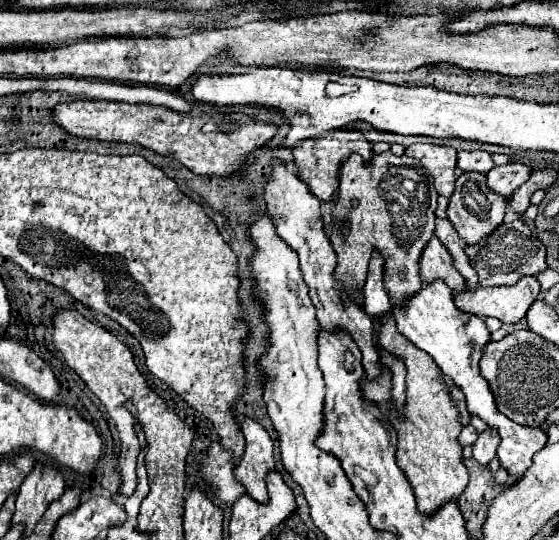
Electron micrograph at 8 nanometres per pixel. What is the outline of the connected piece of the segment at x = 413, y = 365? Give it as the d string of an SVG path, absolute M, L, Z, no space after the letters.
M391 314L379 316L379 324L381 324L381 328L379 328L377 344L385 352L389 352L405 362L407 402L403 406L403 412L395 410L395 406L391 402L391 370L385 364L381 364L383 370L381 370L379 378L375 378L375 380L361 378L361 382L359 382L361 396L367 402L373 402L381 410L381 414L389 420L389 424L397 430L397 438L399 438L397 464L405 472L405 478L409 480L409 484L415 492L419 512L431 514L445 502L457 500L457 496L465 490L465 486L469 482L467 468L461 462L463 446L457 442L457 436L463 426L459 424L457 408L449 394L449 384L447 384L445 376L441 374L441 370L433 364L431 356L427 352L417 350L417 346L409 344L409 340L405 340L397 332L397 326L395 326L395 320Z

